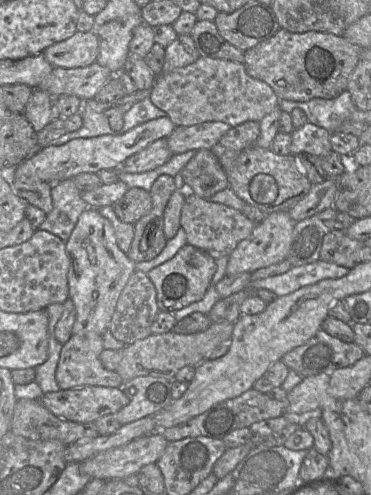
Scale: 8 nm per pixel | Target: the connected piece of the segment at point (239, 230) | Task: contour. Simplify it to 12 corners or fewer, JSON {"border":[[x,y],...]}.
{"border":[[191,194],[180,225],[187,244],[230,256],[256,223]]}

